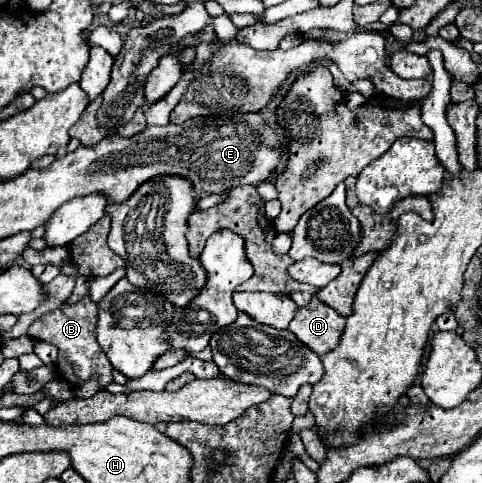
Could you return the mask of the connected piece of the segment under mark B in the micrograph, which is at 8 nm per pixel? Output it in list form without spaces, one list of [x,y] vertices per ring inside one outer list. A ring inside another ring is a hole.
[[[86,294],[76,304],[64,304],[58,310],[52,310],[52,312],[44,314],[42,318],[34,320],[28,328],[28,336],[58,346],[60,358],[56,362],[56,368],[58,368],[56,372],[68,384],[80,386],[80,384],[88,382],[92,376],[98,376],[98,386],[100,386],[100,390],[104,390],[112,382],[112,364],[108,362],[106,354],[96,344],[94,318],[90,318],[90,316],[96,316],[96,304],[92,302],[90,294]]]

